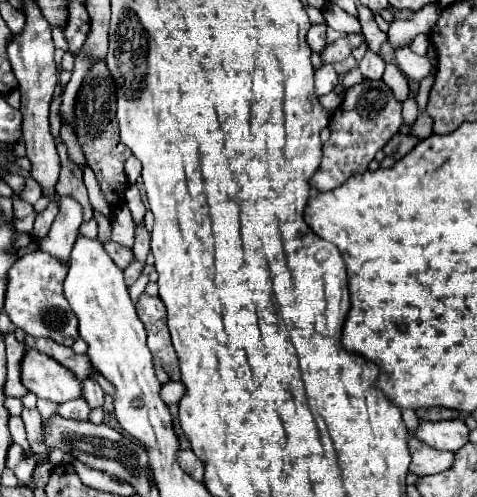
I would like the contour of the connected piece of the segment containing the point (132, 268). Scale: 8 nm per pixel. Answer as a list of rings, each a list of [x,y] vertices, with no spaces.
[[[132,261],[130,265],[128,265],[128,269],[124,271],[124,279],[126,279],[126,285],[132,285],[138,277],[140,277],[140,273],[142,273],[142,267],[144,267],[144,263],[140,263],[140,261]]]

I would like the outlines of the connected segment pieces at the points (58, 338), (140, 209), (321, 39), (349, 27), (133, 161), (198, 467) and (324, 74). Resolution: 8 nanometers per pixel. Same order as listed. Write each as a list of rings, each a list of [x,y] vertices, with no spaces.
[[[34,251],[28,255],[22,255],[8,271],[8,289],[6,289],[6,301],[4,311],[10,317],[10,321],[24,329],[32,337],[48,337],[54,339],[60,345],[72,345],[78,339],[78,321],[72,313],[62,283],[66,277],[68,267],[60,261],[54,261],[44,251]]]
[[[130,185],[130,187],[128,187],[128,191],[126,191],[126,205],[128,205],[128,209],[132,211],[134,223],[136,223],[136,225],[142,225],[142,223],[144,223],[146,209],[144,209],[144,203],[142,203],[142,199],[140,199],[140,193],[138,193],[138,187],[136,187],[136,185]]]
[[[312,25],[306,39],[314,53],[322,53],[326,47],[326,25]]]
[[[330,3],[324,9],[324,19],[328,23],[328,27],[332,27],[334,31],[348,35],[348,33],[360,33],[360,23],[356,17],[348,15],[346,11],[342,11],[338,5]]]
[[[134,155],[128,157],[128,161],[126,161],[126,175],[128,175],[130,183],[136,183],[138,175],[140,175],[140,161]]]
[[[180,449],[180,453],[176,453],[176,461],[180,463],[180,467],[196,481],[202,481],[204,477],[204,465],[200,459],[196,459],[196,455],[190,449]]]
[[[324,65],[322,69],[316,71],[316,95],[326,95],[334,91],[338,85],[338,73],[334,71],[332,65]]]

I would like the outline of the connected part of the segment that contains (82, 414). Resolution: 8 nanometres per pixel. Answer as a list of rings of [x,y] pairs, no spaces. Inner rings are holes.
[[[84,397],[80,399],[74,399],[74,401],[68,401],[68,403],[60,403],[58,407],[58,413],[66,419],[74,419],[74,421],[88,421],[88,415],[90,415],[90,405],[84,401]]]

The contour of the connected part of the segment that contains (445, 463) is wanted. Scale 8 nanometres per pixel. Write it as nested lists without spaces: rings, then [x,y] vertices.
[[[410,437],[408,447],[410,447],[410,455],[412,455],[410,471],[416,473],[418,477],[440,473],[440,471],[448,469],[452,465],[452,461],[454,461],[454,453],[436,451],[430,445],[418,441],[416,437]]]

